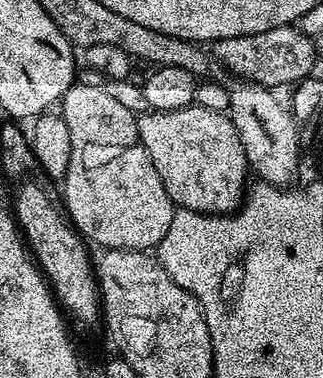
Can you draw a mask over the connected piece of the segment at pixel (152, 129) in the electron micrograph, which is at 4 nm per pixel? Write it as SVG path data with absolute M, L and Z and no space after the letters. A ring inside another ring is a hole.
M199 106L184 107L174 111L154 111L152 109L145 112L137 119L137 132L141 138L141 144L147 149L147 157L151 157L151 165L155 165L155 173L159 173L159 181L163 181L163 189L171 197L171 201L178 207L187 211L197 211L200 215L232 215L242 206L247 195L247 182L245 178L250 178L251 168L247 157L243 153L243 141L239 141L239 133L235 129L233 120L224 111L212 111Z

